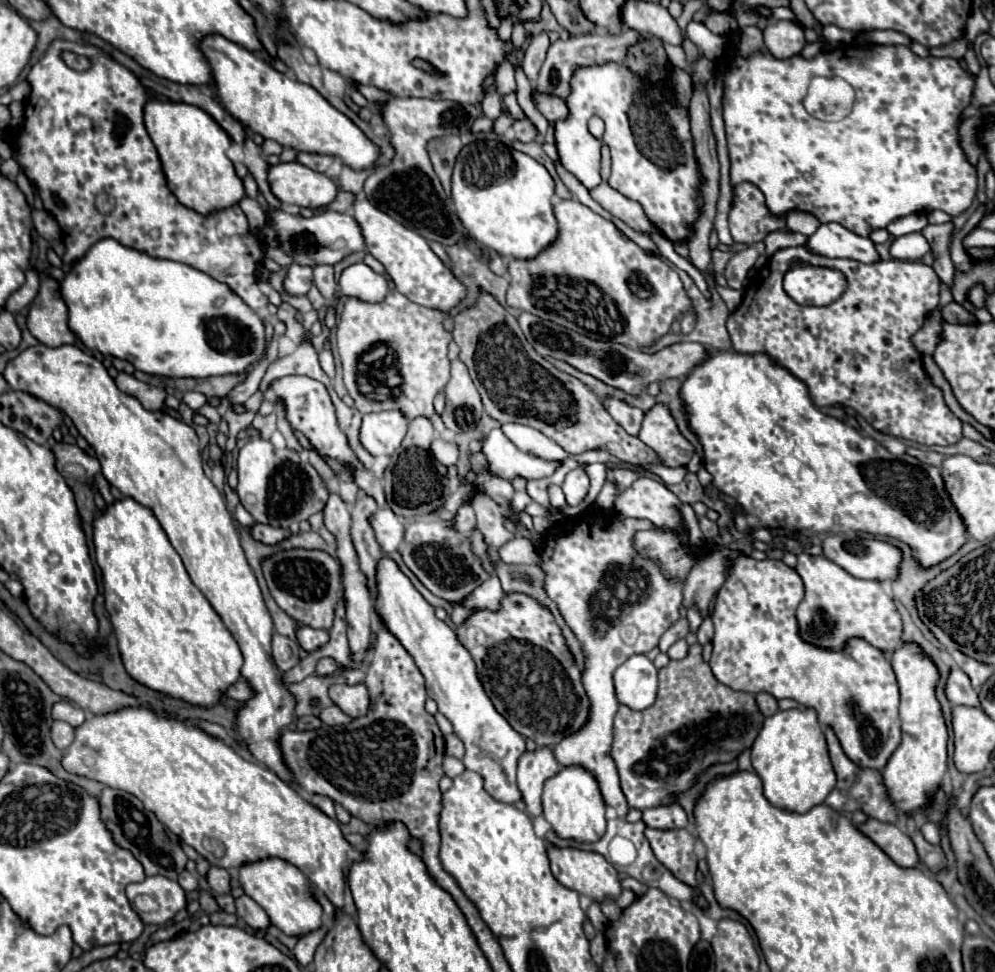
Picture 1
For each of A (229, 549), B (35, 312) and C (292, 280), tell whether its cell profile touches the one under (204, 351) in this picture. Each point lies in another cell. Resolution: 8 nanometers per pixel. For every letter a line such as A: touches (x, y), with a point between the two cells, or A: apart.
A: touches (84, 347)
B: touches (67, 313)
C: apart

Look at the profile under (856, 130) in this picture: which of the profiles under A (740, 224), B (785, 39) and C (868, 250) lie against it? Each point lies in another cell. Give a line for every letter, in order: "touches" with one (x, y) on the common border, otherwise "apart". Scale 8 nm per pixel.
A: touches (763, 195)
B: touches (781, 58)
C: touches (846, 228)

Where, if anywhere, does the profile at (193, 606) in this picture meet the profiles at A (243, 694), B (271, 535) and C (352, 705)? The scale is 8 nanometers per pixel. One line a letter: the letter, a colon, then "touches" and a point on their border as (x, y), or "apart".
A: touches (231, 686)
B: apart
C: apart

